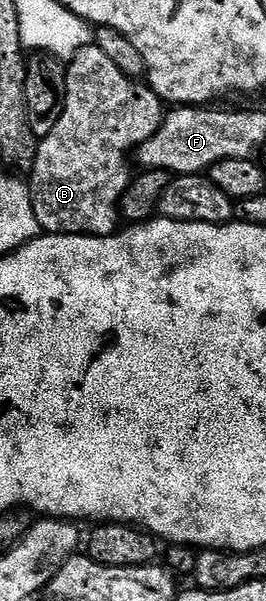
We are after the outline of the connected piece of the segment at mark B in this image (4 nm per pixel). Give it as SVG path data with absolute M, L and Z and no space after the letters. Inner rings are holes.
M93 44L86 46L83 50L78 50L75 53L75 57L66 63L65 69L67 71L67 79L65 80L65 104L61 112L61 120L57 120L57 125L53 127L53 132L49 132L49 136L39 139L37 160L33 164L29 175L33 212L39 221L40 231L48 234L89 234L92 236L114 234L121 222L119 202L123 199L127 185L131 183L133 177L133 169L131 170L130 164L127 163L127 157L130 154L132 157L138 151L139 146L145 144L145 140L149 140L149 136L153 136L153 132L157 132L157 128L161 128L165 117L165 103L162 98L158 98L151 91L151 87L147 85L146 81L125 76L125 72L121 72L121 68L117 68L117 64L113 64L113 60L109 60L109 56L105 56L105 52L101 52L101 48L97 48Z

